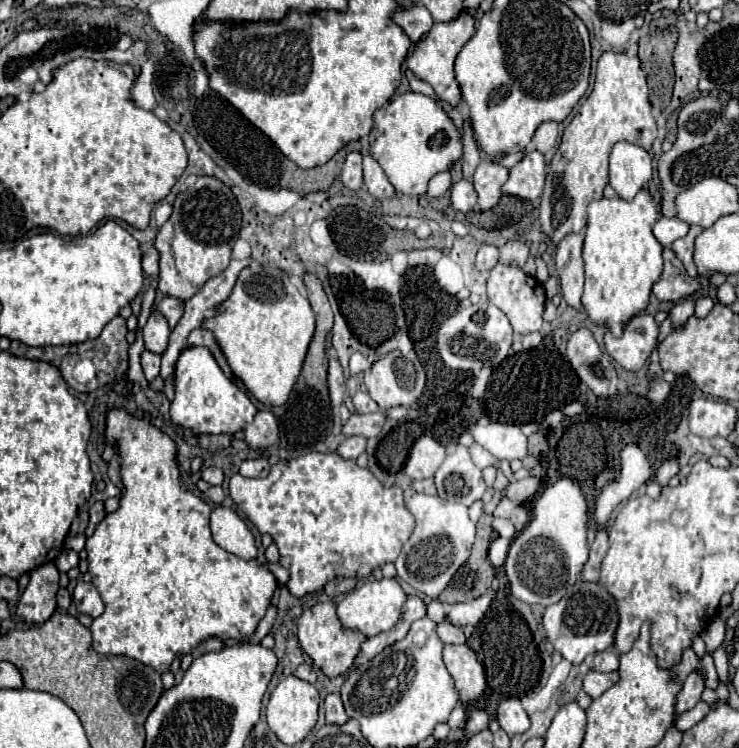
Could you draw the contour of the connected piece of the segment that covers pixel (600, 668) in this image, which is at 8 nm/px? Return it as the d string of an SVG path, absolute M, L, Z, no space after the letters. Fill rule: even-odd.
M605 650L595 654L595 662L593 662L593 670L597 672L615 672L619 668L619 656L613 650Z

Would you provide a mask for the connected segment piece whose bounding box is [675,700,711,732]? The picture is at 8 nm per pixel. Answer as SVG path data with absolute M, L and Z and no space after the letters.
M699 700L699 702L695 704L695 708L679 714L679 716L675 718L675 728L677 728L679 732L687 732L687 730L693 728L709 710L711 710L711 706L709 706L707 702L703 702L703 700Z

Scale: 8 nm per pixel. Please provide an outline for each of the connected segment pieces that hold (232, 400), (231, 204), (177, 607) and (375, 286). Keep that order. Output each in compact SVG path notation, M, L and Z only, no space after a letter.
M189 346L175 364L175 400L171 402L171 420L199 434L235 434L243 430L257 414L257 408L219 368L205 346Z
M199 176L193 186L177 194L171 218L157 232L159 290L167 296L189 300L211 276L217 276L229 266L239 228L241 210L231 188L213 176Z
M113 408L107 412L105 416L105 440L107 444L111 446L119 446L119 456L121 456L121 480L123 480L123 496L121 496L121 502L119 502L119 508L117 512L113 514L107 514L101 524L95 528L93 536L87 538L87 554L89 554L89 574L91 574L91 582L93 586L99 590L103 602L105 602L105 612L93 620L91 624L91 634L93 634L93 648L99 652L99 654L123 654L123 656L129 656L129 658L135 658L147 666L153 666L157 672L165 672L169 670L173 658L177 652L181 654L187 654L191 652L203 638L209 638L209 636L217 636L221 640L225 638L247 638L259 624L259 620L265 616L265 610L269 606L269 600L277 588L277 580L275 576L269 572L269 568L265 568L263 564L259 564L257 560L243 560L243 558L237 558L235 554L229 554L225 552L223 548L219 548L213 538L211 538L211 530L209 530L209 514L211 514L211 506L201 500L199 496L191 494L185 486L185 482L181 480L181 474L179 474L179 466L177 466L177 444L163 432L159 430L153 422L151 422L151 414L149 412L143 412L141 416L139 414L131 414L127 412L125 408Z
M391 260L385 262L354 261L353 272L363 280L369 290L383 290L389 294L399 294L401 276L393 270Z

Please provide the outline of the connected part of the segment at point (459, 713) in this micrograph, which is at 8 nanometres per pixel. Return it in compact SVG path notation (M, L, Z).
M457 704L455 706L455 710L451 712L451 718L449 718L449 728L451 730L457 730L457 728L463 728L463 724L465 724L465 712L463 712L463 706L461 704Z

